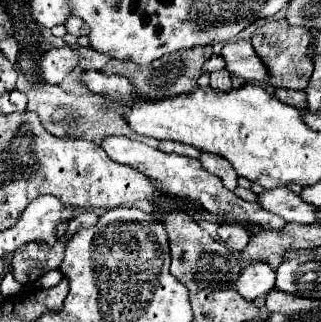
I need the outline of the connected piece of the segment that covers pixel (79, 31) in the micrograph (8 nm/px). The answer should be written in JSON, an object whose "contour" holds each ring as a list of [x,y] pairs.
{"contour":[[[68,16],[66,20],[66,30],[68,34],[74,34],[74,36],[86,36],[88,34],[88,28],[86,28],[86,22],[82,18],[74,18],[74,16]]]}

